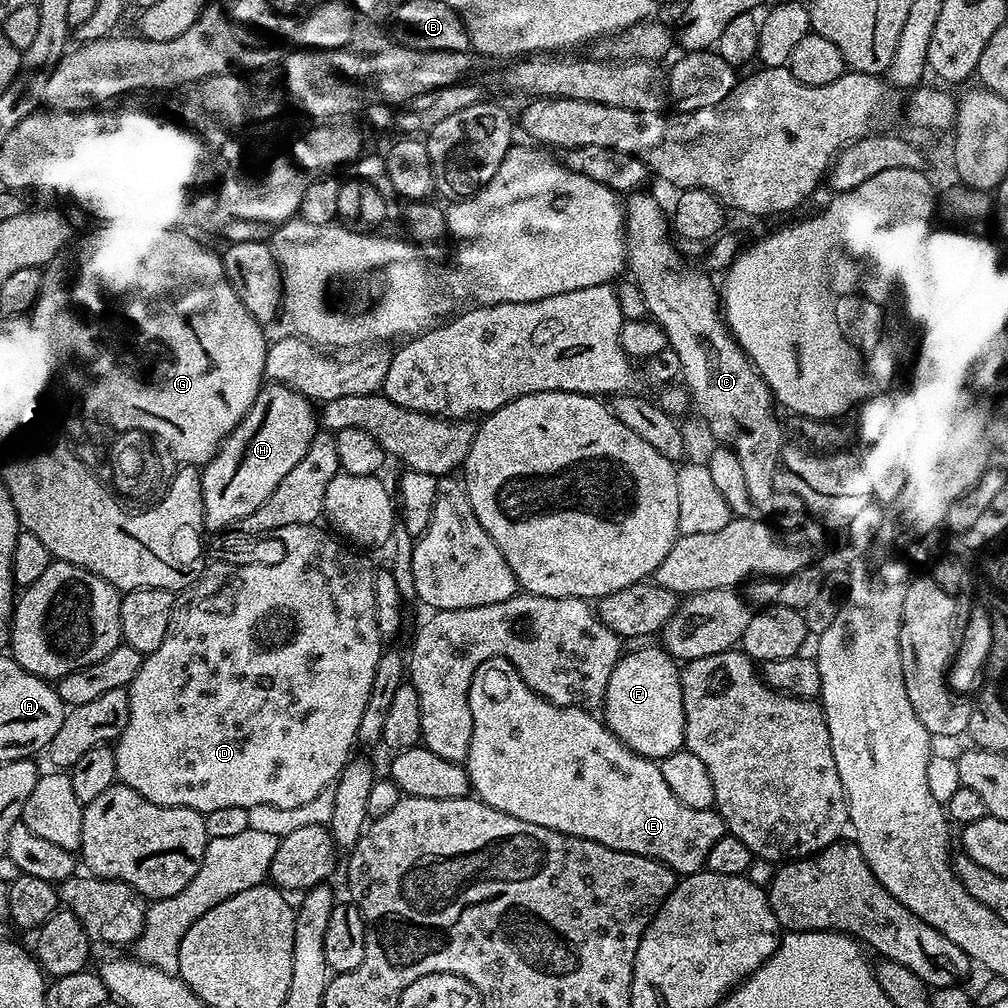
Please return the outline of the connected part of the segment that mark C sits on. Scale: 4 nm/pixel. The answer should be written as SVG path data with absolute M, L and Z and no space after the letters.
M648 190L634 192L627 197L624 204L624 235L627 271L632 271L631 279L644 295L648 316L663 328L668 347L674 350L674 354L678 354L679 379L683 387L687 388L691 403L700 411L700 416L708 423L709 430L720 439L717 441L731 448L738 458L753 505L767 505L772 499L780 449L785 447L786 439L784 440L784 432L776 421L778 408L772 399L772 392L724 323L720 293L717 285L712 285L713 277L699 267L683 268L680 265L682 256L677 252L677 245L670 235L670 220L666 215L666 208Z

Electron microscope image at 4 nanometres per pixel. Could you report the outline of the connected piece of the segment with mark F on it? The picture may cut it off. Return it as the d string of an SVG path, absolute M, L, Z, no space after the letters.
M655 647L621 655L604 691L602 719L627 748L659 762L684 748L684 707L681 665L663 647Z

